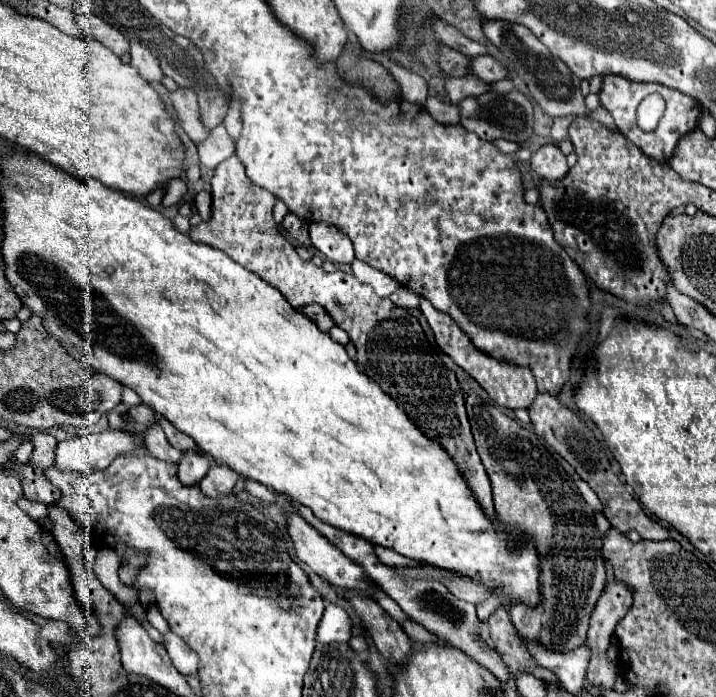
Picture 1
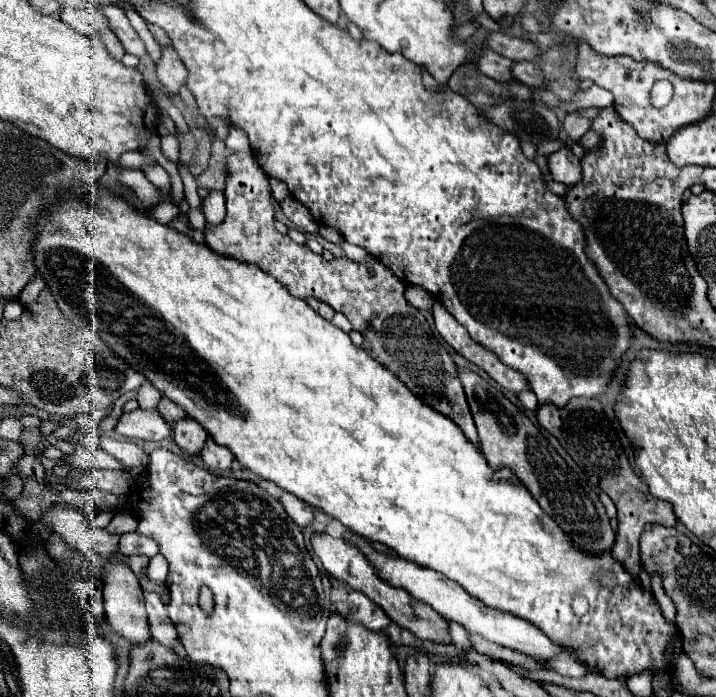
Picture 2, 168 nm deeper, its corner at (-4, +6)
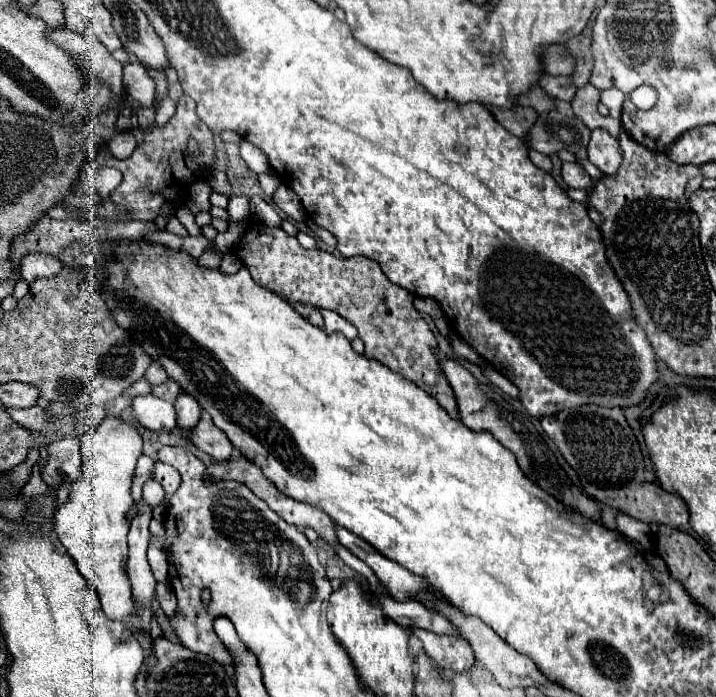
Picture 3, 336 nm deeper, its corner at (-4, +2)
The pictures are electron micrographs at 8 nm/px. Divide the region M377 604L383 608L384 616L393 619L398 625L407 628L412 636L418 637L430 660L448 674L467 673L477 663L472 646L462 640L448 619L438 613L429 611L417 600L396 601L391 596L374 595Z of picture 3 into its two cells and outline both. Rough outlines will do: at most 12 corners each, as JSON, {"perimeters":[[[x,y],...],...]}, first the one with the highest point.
{"perimeters":[[[374,595],[384,616],[404,628],[459,636],[448,619],[417,600]],[[409,628],[430,660],[448,674],[477,663],[461,636]]]}

